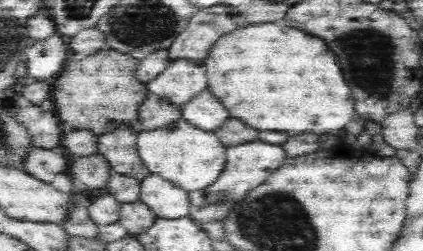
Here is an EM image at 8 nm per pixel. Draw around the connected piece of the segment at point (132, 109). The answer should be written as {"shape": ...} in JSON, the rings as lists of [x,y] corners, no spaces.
{"shape":[[[107,48],[80,61],[70,61],[51,87],[58,119],[68,123],[72,129],[88,129],[96,135],[112,133],[120,125],[134,125],[138,103],[146,97],[146,87],[134,77],[138,62],[130,55]]]}

